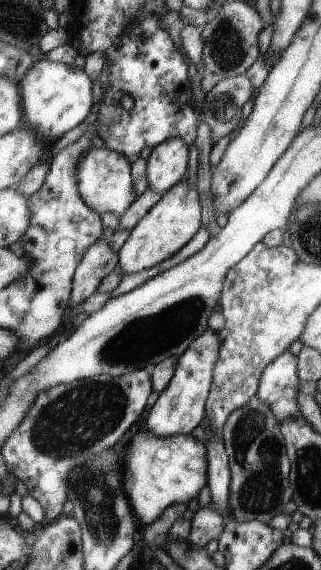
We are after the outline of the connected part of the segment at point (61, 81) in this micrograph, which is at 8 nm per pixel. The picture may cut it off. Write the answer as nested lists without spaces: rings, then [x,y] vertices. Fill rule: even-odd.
[[[43,59],[34,63],[34,67],[20,81],[25,97],[25,120],[27,128],[37,131],[39,138],[50,142],[58,140],[67,131],[75,129],[87,119],[93,103],[93,77],[85,71],[85,67],[75,67],[73,64],[53,63]]]

